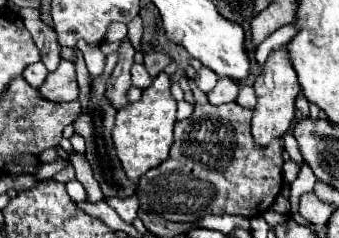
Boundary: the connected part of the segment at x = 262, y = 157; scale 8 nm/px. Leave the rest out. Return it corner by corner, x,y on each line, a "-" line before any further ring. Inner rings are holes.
191,84
191,90
195,94
195,110
191,118
177,120
175,142
169,160
165,160
165,164
159,164
157,168
151,168
137,182
135,194
139,196
139,208
143,212
165,216
165,220
171,222
197,222
207,214
239,214
245,218
261,216
271,208
271,204
283,190
283,142
275,140
267,148
259,148
253,142
249,130
251,110
241,108
237,102
213,106
197,86

